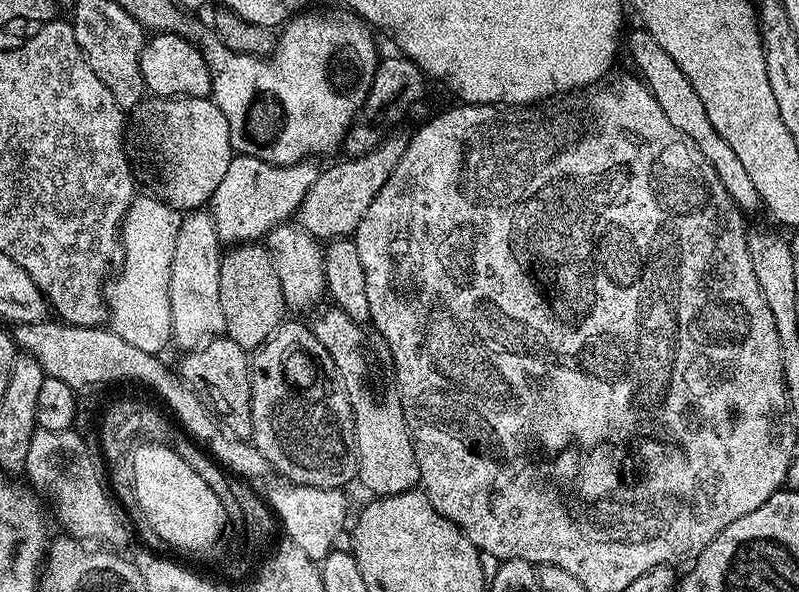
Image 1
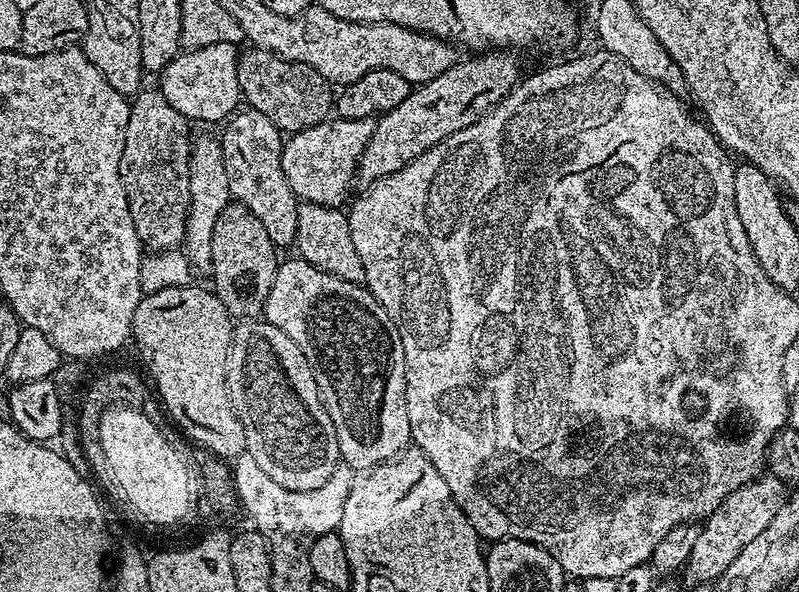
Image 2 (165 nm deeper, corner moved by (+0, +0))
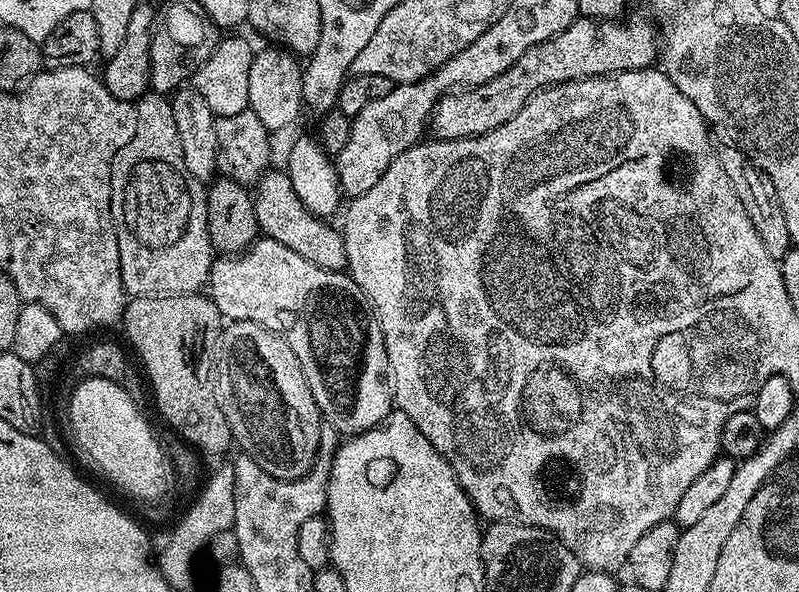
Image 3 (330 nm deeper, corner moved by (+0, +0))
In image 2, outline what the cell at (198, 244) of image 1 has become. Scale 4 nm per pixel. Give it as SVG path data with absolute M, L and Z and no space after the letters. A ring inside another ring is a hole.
M200 136L191 141L192 153L188 155L190 170L190 202L186 218L186 234L182 251L188 257L188 263L204 274L211 273L210 238L214 234L214 222L218 222L218 214L232 200L230 178L226 178L226 162L222 154L219 139L213 136Z

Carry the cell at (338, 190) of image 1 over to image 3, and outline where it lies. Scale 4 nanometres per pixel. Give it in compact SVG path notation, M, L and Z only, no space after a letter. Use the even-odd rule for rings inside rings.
M647 15L630 16L623 22L577 18L554 38L526 50L526 54L522 54L510 70L498 74L498 78L476 88L453 90L441 96L432 112L431 135L438 140L481 136L502 126L502 122L510 122L530 97L553 84L653 67L658 60L657 25Z

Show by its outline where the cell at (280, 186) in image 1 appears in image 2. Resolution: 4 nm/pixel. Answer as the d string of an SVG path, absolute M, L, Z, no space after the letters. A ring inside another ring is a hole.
M329 118L301 132L291 133L282 150L282 170L290 182L290 190L309 204L340 208L343 200L349 199L348 191L356 180L356 167L360 165L364 147L370 142L373 127L371 119Z

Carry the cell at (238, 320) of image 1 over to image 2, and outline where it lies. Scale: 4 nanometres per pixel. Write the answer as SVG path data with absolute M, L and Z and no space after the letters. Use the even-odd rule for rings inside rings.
M229 202L222 214L218 214L218 222L214 222L214 234L210 238L211 287L233 318L246 321L263 313L270 286L274 286L278 267L276 255L278 249L270 242L270 234L266 234L262 222L258 222L244 204Z

